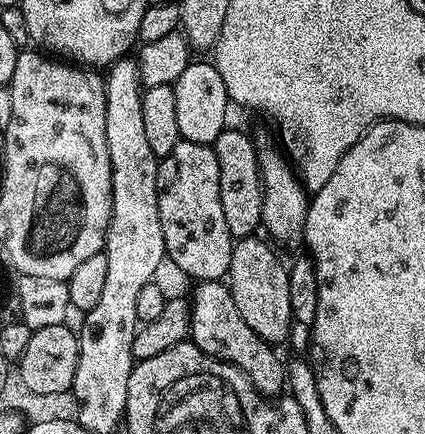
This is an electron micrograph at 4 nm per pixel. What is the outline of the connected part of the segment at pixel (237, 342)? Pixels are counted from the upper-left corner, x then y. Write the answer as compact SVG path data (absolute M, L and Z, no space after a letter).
M202 280L195 285L190 295L190 340L208 356L223 360L225 364L234 364L252 383L253 388L264 398L276 398L286 388L286 364L276 357L277 349L266 343L246 321L238 314L234 298L227 283L218 280Z

